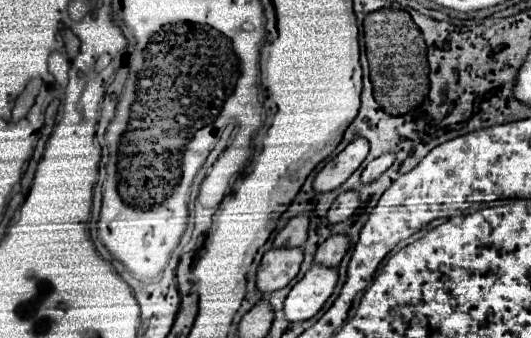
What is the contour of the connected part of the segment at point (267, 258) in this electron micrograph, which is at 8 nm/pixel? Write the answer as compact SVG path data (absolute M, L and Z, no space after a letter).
M270 248L258 266L256 286L262 294L282 290L300 270L302 248Z

